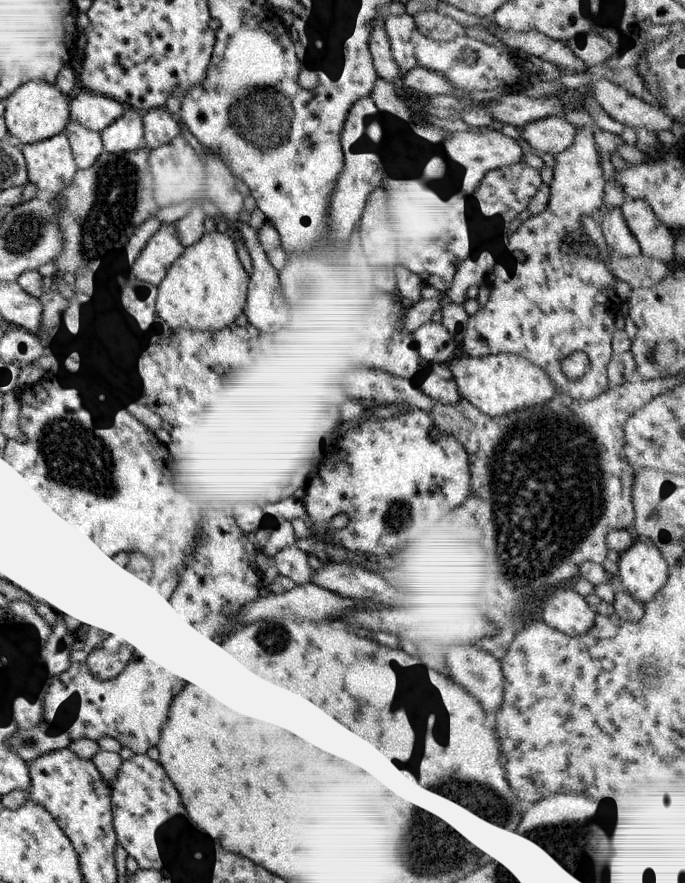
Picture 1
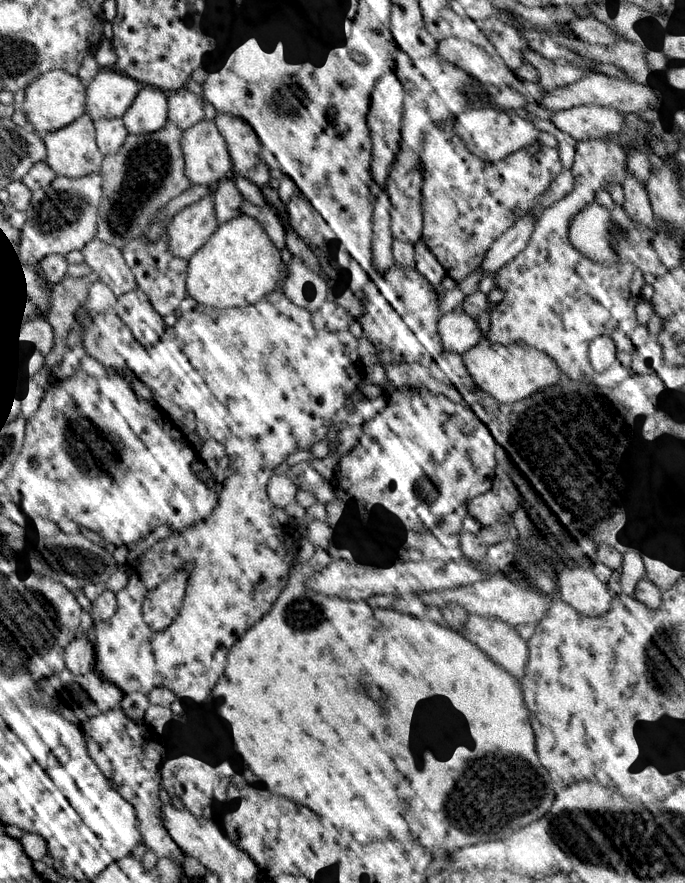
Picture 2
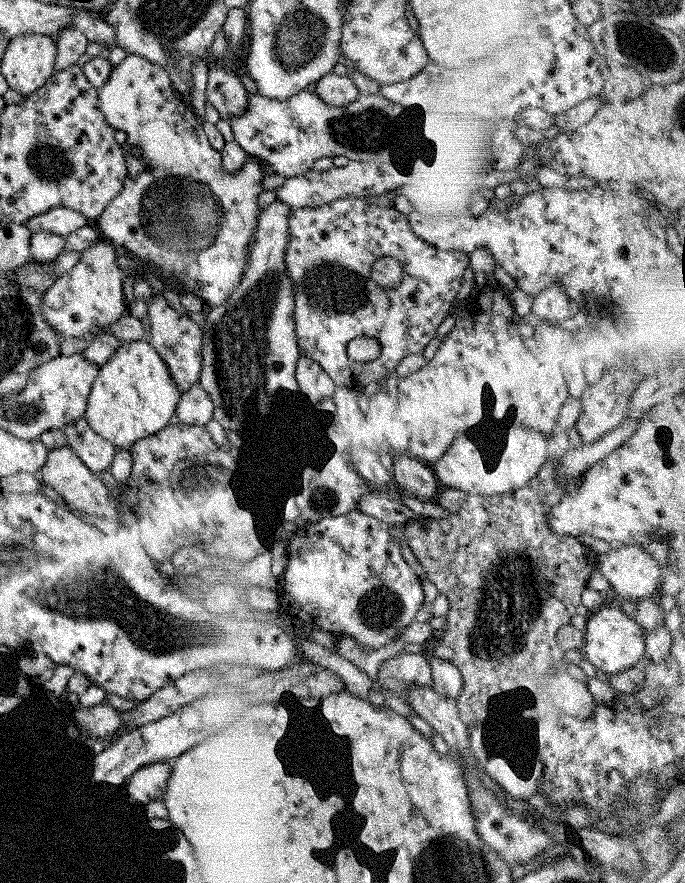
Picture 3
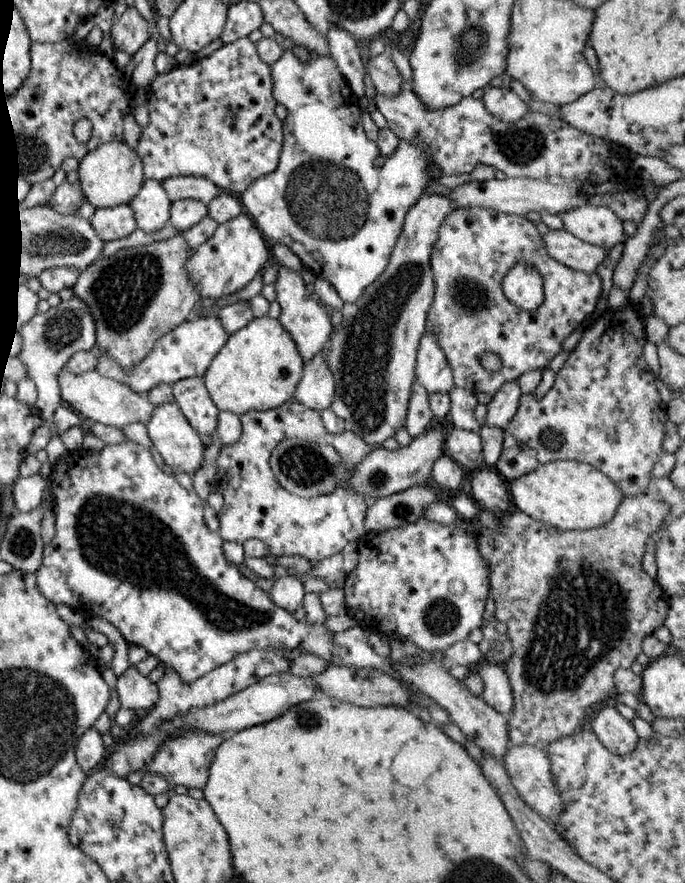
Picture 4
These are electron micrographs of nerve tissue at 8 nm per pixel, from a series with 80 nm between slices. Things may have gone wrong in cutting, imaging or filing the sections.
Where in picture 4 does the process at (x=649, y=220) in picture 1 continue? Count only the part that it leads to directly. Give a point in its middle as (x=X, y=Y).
(x=684, y=339)

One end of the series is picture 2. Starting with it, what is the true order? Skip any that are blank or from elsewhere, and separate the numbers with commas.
2, 1, 4, 3

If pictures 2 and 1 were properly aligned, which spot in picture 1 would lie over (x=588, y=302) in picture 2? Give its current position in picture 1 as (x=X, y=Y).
(x=569, y=314)

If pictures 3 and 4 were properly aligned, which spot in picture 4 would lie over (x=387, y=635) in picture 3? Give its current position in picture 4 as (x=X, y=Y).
(x=445, y=651)

